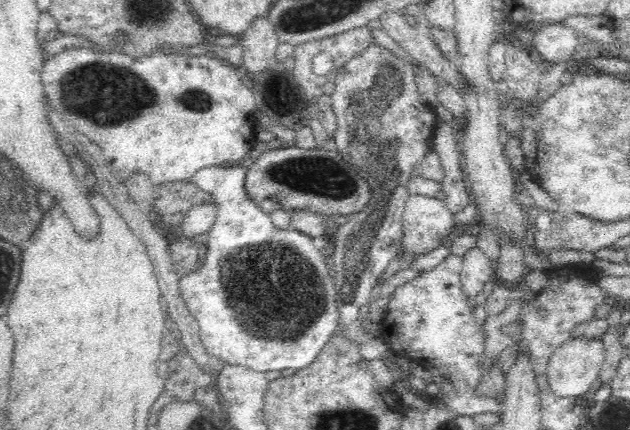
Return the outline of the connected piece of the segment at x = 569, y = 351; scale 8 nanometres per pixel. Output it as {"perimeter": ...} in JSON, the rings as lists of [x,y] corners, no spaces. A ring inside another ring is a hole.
{"perimeter":[[[570,338],[563,342],[549,358],[548,384],[561,397],[582,398],[592,387],[597,386],[600,370],[605,366],[605,346],[602,339]]]}

